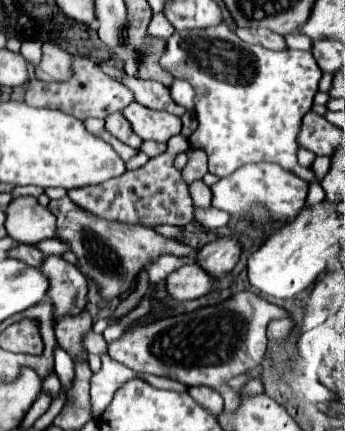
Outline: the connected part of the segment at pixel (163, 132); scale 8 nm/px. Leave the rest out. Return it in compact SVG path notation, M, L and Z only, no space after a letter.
M132 101L122 115L130 121L134 133L142 137L144 141L168 141L172 135L178 135L182 131L182 121L166 111L154 111L148 109L136 101Z

